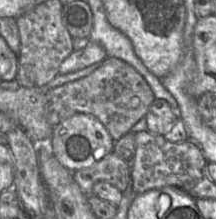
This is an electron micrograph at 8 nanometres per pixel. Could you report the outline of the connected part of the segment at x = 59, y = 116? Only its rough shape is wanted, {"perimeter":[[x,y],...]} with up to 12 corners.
{"perimeter":[[107,57],[89,76],[48,90],[56,126],[77,113],[117,141],[154,100],[132,65]]}

